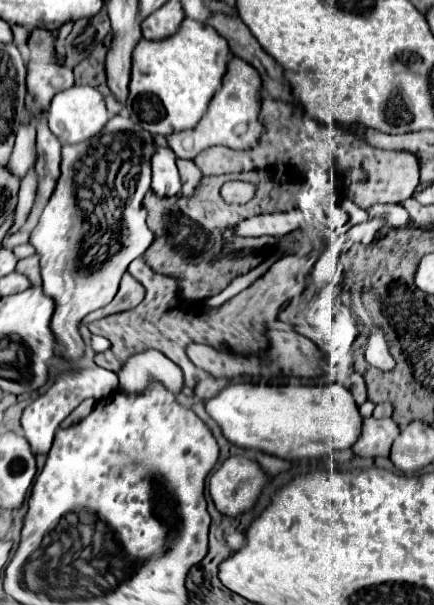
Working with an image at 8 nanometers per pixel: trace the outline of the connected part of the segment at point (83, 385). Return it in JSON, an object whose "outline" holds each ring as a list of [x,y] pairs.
{"outline":[[[91,366],[91,368],[81,368],[81,372],[65,372],[57,378],[57,382],[41,394],[37,400],[33,400],[21,416],[21,426],[23,434],[35,454],[47,454],[53,442],[53,434],[57,426],[85,400],[85,398],[95,398],[103,400],[105,396],[111,396],[117,392],[117,374],[111,370],[105,370],[101,366]]]}

